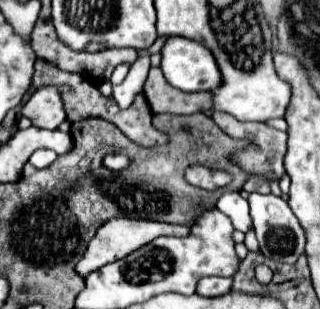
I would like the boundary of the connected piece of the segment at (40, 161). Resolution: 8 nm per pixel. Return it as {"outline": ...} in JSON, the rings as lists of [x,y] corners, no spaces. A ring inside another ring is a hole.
{"outline":[[[37,149],[37,151],[31,155],[29,163],[35,165],[35,167],[47,167],[47,165],[53,163],[55,159],[57,159],[55,151],[51,151],[51,149]]]}

